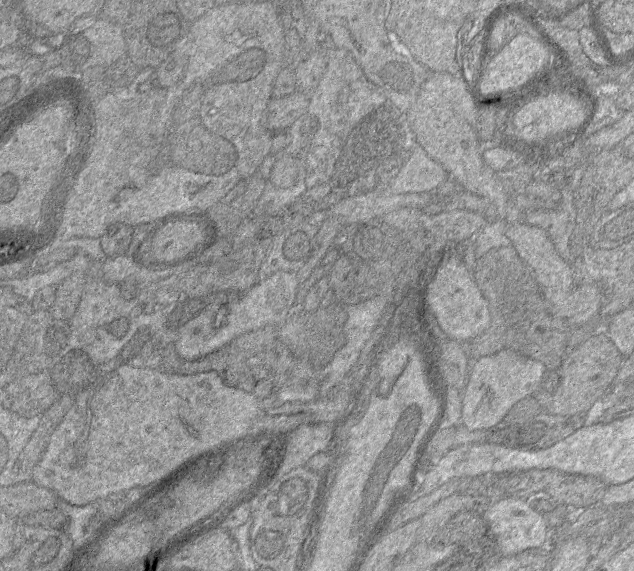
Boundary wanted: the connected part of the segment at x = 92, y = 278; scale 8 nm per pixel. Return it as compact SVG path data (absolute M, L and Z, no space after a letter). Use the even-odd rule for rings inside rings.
M72 238L64 241L64 248L60 249L69 247L78 248L78 253L84 253L90 258L90 269L85 278L78 309L69 320L70 334L63 354L72 350L84 351L96 366L96 378L98 378L123 364L120 353L139 328L150 330L149 341L152 341L158 349L176 342L178 329L167 326L164 307L159 307L155 302L156 291L162 288L157 285L157 282L143 286L135 298L124 299L121 296L119 284L106 282L101 277L101 265L107 256L102 250L99 238Z

